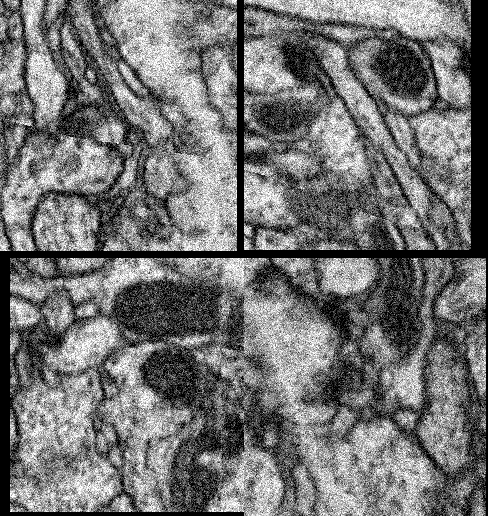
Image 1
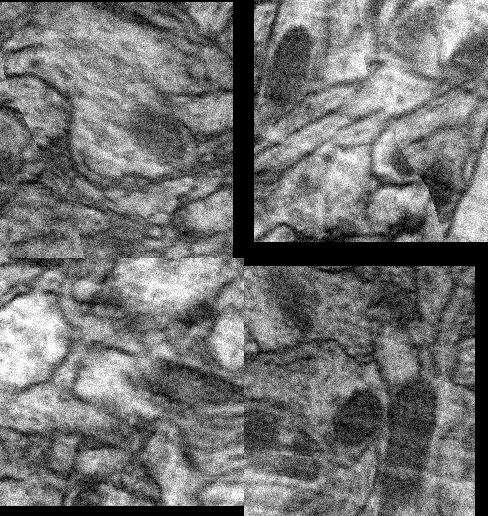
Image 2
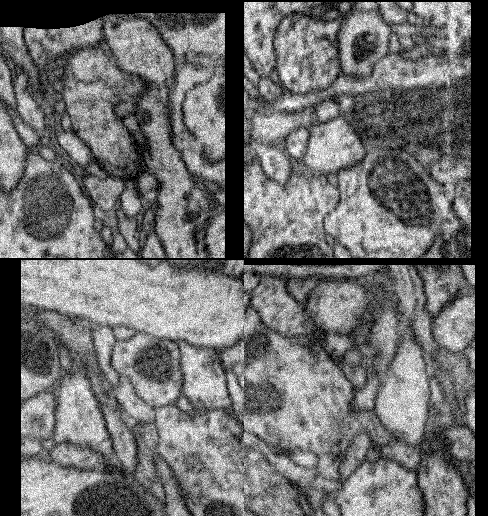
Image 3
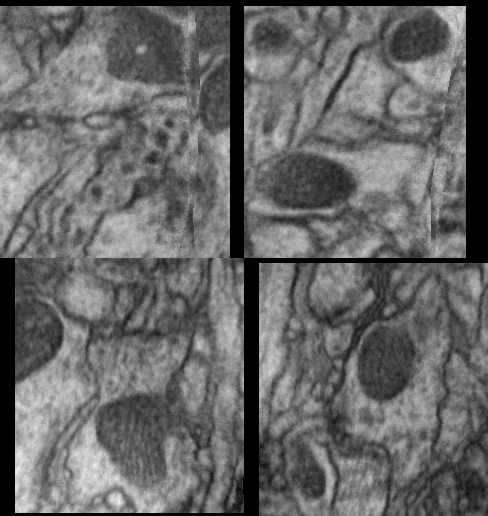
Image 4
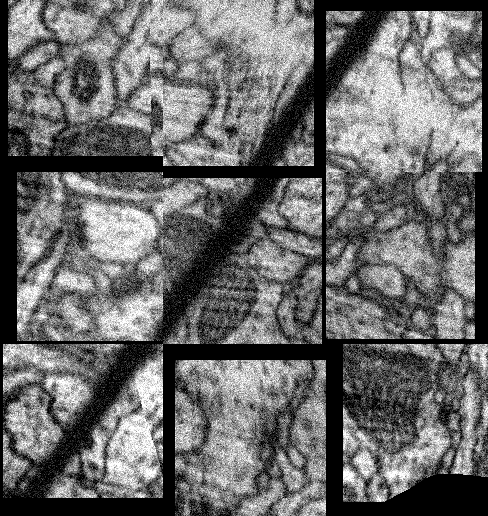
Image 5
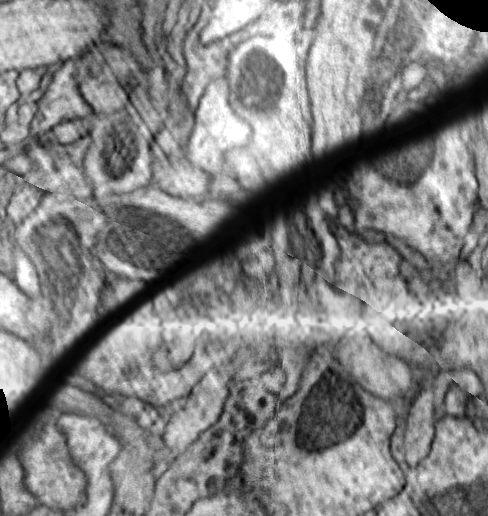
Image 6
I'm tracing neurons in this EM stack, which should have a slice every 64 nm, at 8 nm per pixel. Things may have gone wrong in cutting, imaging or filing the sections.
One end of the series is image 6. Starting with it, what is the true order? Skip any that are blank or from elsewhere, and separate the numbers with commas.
6, 5, 4, 3, 2, 1

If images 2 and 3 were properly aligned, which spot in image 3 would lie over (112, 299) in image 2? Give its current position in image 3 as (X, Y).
(330, 437)

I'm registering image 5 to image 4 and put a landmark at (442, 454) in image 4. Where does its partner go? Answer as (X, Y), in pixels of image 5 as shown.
(433, 171)

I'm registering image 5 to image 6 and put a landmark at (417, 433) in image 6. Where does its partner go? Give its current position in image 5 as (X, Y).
(299, 305)

